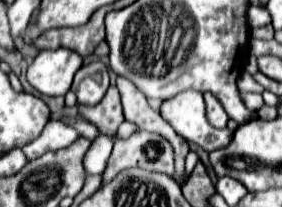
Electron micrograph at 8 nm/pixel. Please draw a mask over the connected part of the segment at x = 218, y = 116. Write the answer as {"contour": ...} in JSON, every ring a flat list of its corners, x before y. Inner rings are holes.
{"contour":[[205,93,203,99,205,99,205,107,207,107,207,121,209,121,213,127,217,127,217,129,227,127,229,117,227,117,225,109,221,107,221,103,219,103,213,95,209,95,209,93]]}

